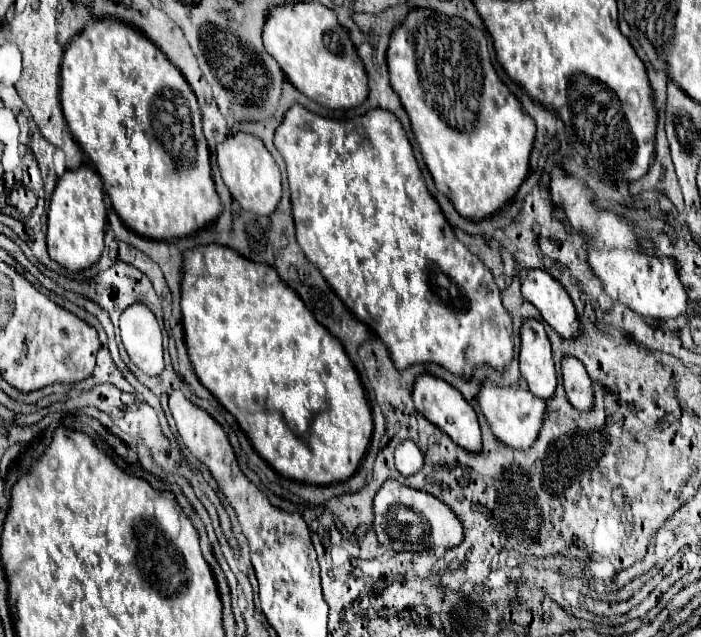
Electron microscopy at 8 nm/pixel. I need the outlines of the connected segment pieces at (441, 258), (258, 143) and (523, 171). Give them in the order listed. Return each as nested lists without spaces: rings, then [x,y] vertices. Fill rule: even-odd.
[[[294,104],[286,112],[282,124],[278,126],[274,144],[286,162],[290,194],[292,194],[292,214],[294,214],[294,222],[296,222],[296,240],[298,240],[302,252],[320,270],[324,280],[340,296],[340,300],[346,304],[346,308],[380,336],[380,340],[390,350],[390,356],[392,356],[396,368],[406,368],[406,366],[418,364],[418,362],[434,362],[434,364],[444,366],[452,374],[470,376],[472,368],[480,366],[484,362],[492,364],[496,370],[504,370],[510,364],[512,352],[514,352],[512,318],[502,306],[500,290],[496,286],[496,292],[492,292],[494,278],[492,278],[490,270],[454,236],[450,224],[446,222],[444,214],[440,212],[438,202],[434,200],[434,196],[428,192],[428,188],[424,184],[424,178],[422,178],[418,162],[414,158],[410,140],[408,140],[406,132],[402,132],[402,124],[398,124],[398,120],[394,120],[394,116],[390,116],[389,111],[376,108],[354,119],[334,120],[310,112],[300,104]]]
[[[246,132],[228,136],[218,146],[218,168],[232,198],[238,200],[238,204],[244,210],[262,214],[262,216],[270,216],[276,210],[282,196],[282,176],[272,154],[268,152],[268,148],[258,136],[252,136]]]
[[[430,8],[412,10],[404,22],[394,28],[386,62],[390,84],[410,116],[416,142],[438,192],[454,204],[460,216],[470,220],[482,220],[504,208],[528,176],[536,128],[518,98],[498,78],[490,62],[486,34],[472,26],[456,26],[454,18]]]

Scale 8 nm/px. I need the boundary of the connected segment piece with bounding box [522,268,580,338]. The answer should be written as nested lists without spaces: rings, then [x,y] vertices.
[[[532,268],[526,272],[522,280],[522,296],[540,310],[542,318],[562,338],[580,334],[580,324],[568,292],[544,270]]]

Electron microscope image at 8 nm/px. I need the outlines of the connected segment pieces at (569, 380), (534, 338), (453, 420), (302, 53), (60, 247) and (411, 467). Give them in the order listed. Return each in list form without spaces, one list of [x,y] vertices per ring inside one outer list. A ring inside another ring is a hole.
[[[562,358],[562,382],[568,400],[576,410],[588,410],[592,406],[592,382],[584,364],[578,358]]]
[[[524,320],[520,326],[520,374],[528,390],[540,398],[550,398],[556,390],[556,370],[550,352],[550,340],[544,326]]]
[[[420,374],[414,380],[412,386],[412,400],[416,410],[430,422],[434,422],[438,428],[442,428],[458,446],[470,450],[470,452],[478,452],[482,442],[480,442],[480,426],[478,426],[478,414],[472,408],[472,404],[448,382],[432,376],[432,374]]]
[[[286,2],[270,8],[264,20],[264,32],[262,32],[264,48],[274,56],[286,78],[292,82],[294,88],[298,88],[304,96],[310,100],[322,104],[324,108],[338,110],[338,108],[354,108],[360,106],[366,100],[366,72],[364,66],[354,52],[354,44],[350,50],[350,38],[348,30],[342,28],[336,20],[336,14],[324,8],[322,4],[316,2]]]
[[[90,166],[76,170],[66,170],[54,188],[48,208],[48,254],[52,260],[78,272],[92,266],[104,250],[104,230],[106,230],[106,206],[104,190],[98,172]]]
[[[402,442],[396,448],[396,470],[402,476],[412,476],[422,468],[422,452],[418,450],[418,446],[414,442]]]

